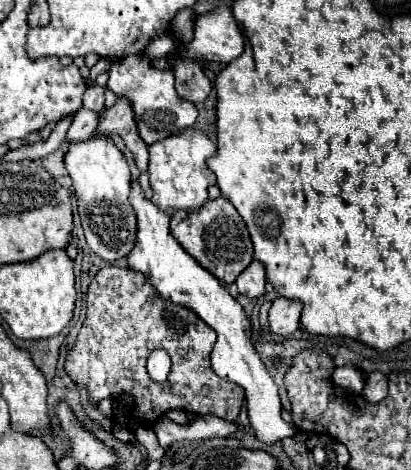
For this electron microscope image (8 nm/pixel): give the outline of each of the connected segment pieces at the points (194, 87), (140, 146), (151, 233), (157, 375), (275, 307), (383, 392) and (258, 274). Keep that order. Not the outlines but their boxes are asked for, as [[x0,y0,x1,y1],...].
[[173,58,213,104],[95,98,149,172],[127,180,297,444],[147,349,171,383],[269,298,301,334],[363,372,387,402],[237,260,265,298]]

